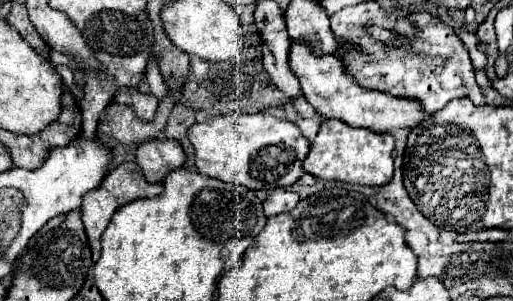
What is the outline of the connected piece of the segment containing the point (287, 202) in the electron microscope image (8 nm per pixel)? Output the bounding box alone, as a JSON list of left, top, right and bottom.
[264,189,300,217]

